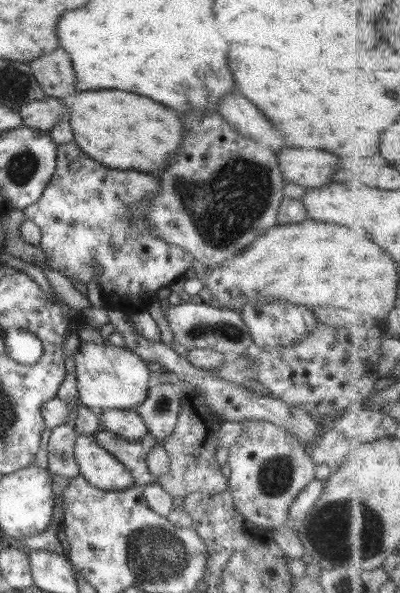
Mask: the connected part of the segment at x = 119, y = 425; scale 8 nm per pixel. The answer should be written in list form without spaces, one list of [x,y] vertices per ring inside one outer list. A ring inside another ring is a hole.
[[[103,409],[97,412],[101,428],[124,438],[127,441],[139,441],[147,435],[147,428],[133,409]]]

